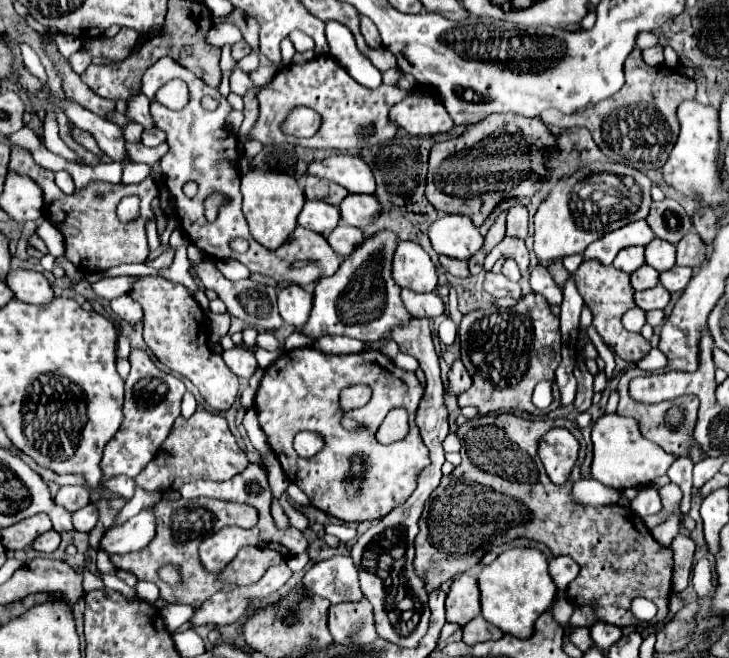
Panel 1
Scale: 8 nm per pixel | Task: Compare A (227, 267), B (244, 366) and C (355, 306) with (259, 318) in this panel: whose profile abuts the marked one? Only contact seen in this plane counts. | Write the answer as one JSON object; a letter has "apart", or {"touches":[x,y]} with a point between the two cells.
{"A":{"touches":[228,277]},"B":"apart","C":"apart"}

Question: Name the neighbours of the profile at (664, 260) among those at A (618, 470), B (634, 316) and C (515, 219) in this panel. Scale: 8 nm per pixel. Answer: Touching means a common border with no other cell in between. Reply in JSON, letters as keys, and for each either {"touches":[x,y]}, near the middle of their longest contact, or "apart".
{"A":"apart","B":"apart","C":"apart"}

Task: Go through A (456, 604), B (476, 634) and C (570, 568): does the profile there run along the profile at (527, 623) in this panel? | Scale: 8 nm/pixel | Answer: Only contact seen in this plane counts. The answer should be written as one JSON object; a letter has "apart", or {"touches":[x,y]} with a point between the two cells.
{"A":{"touches":[479,592]},"B":{"touches":[491,624]},"C":{"touches":[551,577]}}

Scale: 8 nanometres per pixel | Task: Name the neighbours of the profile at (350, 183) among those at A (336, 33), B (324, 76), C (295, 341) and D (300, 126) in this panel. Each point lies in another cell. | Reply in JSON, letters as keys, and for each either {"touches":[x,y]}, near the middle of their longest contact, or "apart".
{"A":"apart","B":{"touches":[347,151]},"C":"apart","D":"apart"}

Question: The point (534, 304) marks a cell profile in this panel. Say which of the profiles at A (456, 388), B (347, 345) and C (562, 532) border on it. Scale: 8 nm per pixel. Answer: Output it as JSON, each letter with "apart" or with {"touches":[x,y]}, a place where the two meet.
{"A":{"touches":[469,375]},"B":"apart","C":{"touches":[498,412]}}

